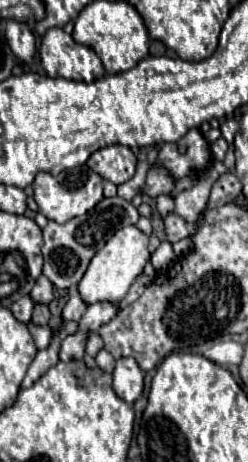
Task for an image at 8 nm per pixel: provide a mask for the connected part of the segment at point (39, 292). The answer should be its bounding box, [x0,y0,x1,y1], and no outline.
[31,274,53,304]

